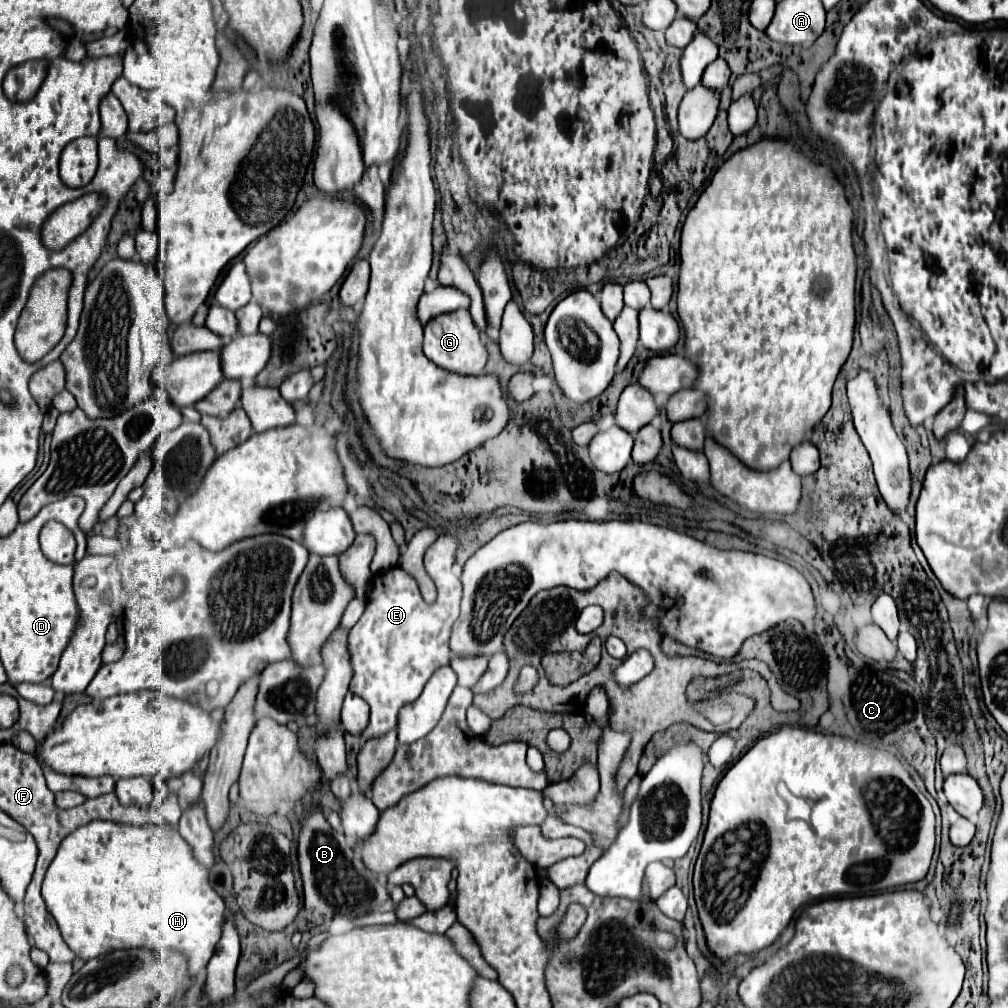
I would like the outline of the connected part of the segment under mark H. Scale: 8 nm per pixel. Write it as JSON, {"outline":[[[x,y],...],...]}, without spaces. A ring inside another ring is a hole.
{"outline":[[[90,821],[70,833],[58,847],[54,861],[42,883],[42,897],[46,911],[58,923],[66,945],[84,961],[94,959],[112,949],[172,947],[186,953],[190,959],[190,973],[198,977],[210,961],[220,939],[224,901],[208,883],[208,871],[202,871],[190,855],[188,843],[176,829],[156,825],[126,825],[116,821]]]}

